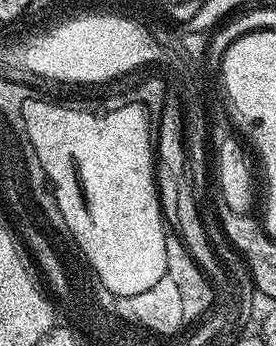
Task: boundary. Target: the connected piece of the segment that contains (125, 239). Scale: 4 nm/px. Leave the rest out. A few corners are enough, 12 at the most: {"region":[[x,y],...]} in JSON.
{"region":[[26,106],[75,244],[120,297],[165,275],[156,150],[131,108]]}

